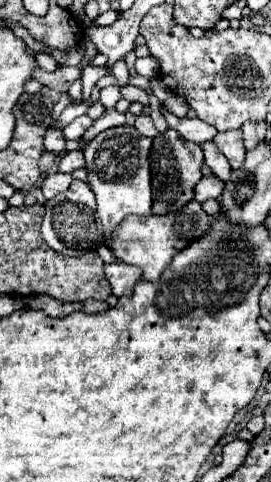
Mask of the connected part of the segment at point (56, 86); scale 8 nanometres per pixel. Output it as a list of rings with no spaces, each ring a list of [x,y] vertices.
[[[60,65],[57,70],[52,73],[48,73],[42,68],[36,68],[34,72],[34,78],[44,86],[56,90],[60,93],[68,93],[70,86],[78,78],[81,78],[80,69],[75,66]]]

